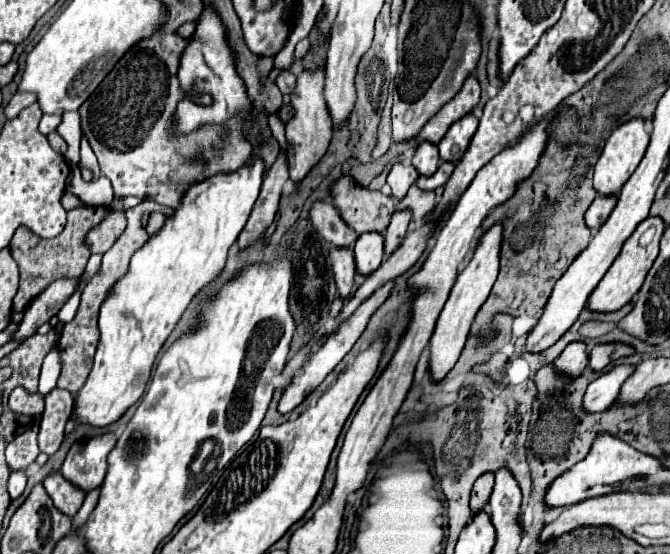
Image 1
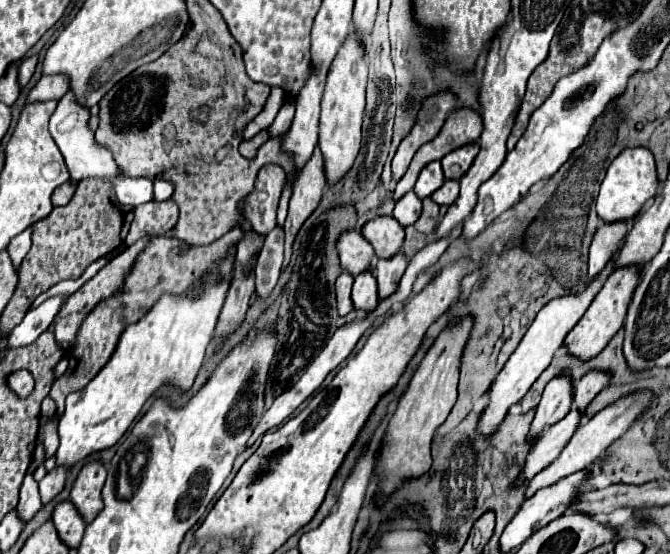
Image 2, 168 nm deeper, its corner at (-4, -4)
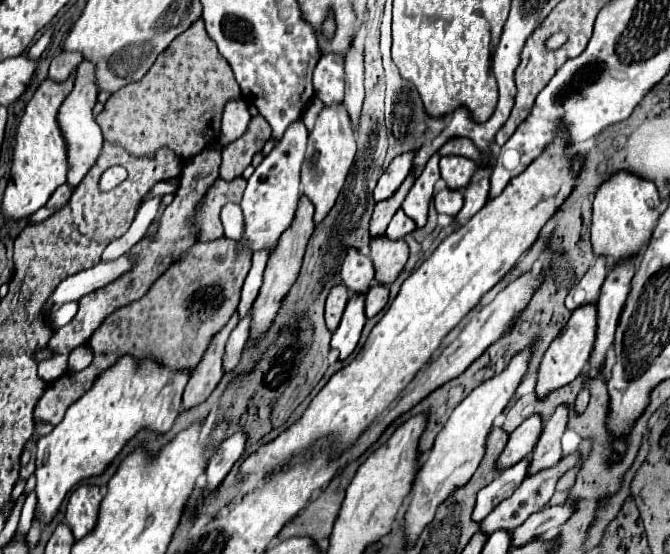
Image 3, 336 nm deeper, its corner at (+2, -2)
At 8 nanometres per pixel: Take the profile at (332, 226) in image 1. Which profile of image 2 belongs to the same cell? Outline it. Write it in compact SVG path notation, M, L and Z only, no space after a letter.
M355 229L343 231L337 239L337 253L341 259L341 267L347 269L351 275L359 275L375 265L375 253L367 239Z

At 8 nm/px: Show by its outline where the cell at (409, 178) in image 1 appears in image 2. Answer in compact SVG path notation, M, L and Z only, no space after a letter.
M413 191L405 193L403 199L399 199L399 201L395 203L395 209L393 209L393 217L395 217L403 227L413 225L413 223L417 221L419 213L421 213L421 199L419 199Z

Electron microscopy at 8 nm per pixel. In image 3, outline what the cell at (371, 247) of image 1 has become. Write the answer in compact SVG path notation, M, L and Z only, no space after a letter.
M363 295L361 297L351 297L349 305L343 313L341 325L337 327L337 331L331 337L331 349L339 351L339 361L345 361L357 347L359 337L361 337L361 329L365 325L365 313L363 313Z

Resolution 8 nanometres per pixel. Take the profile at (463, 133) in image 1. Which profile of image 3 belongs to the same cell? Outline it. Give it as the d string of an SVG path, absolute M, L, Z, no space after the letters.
M457 155L441 157L439 167L441 167L441 177L449 189L465 189L477 171L477 165L473 165L473 161Z

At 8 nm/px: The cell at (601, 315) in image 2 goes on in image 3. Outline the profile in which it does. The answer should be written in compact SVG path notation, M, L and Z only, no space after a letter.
M585 305L585 309L573 311L569 323L561 329L559 337L549 345L545 351L539 373L537 373L537 385L535 385L535 395L537 399L545 399L549 393L555 389L569 385L575 377L581 375L581 369L585 369L585 361L589 361L589 349L593 347L593 329L595 329L595 305Z

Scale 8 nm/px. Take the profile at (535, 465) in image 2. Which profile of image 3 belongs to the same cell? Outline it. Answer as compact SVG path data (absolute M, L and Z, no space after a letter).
M519 461L517 465L513 465L513 469L505 469L505 473L499 473L487 487L479 491L477 505L471 515L473 521L485 519L503 499L513 495L513 491L525 479L525 465L529 465L529 461Z

